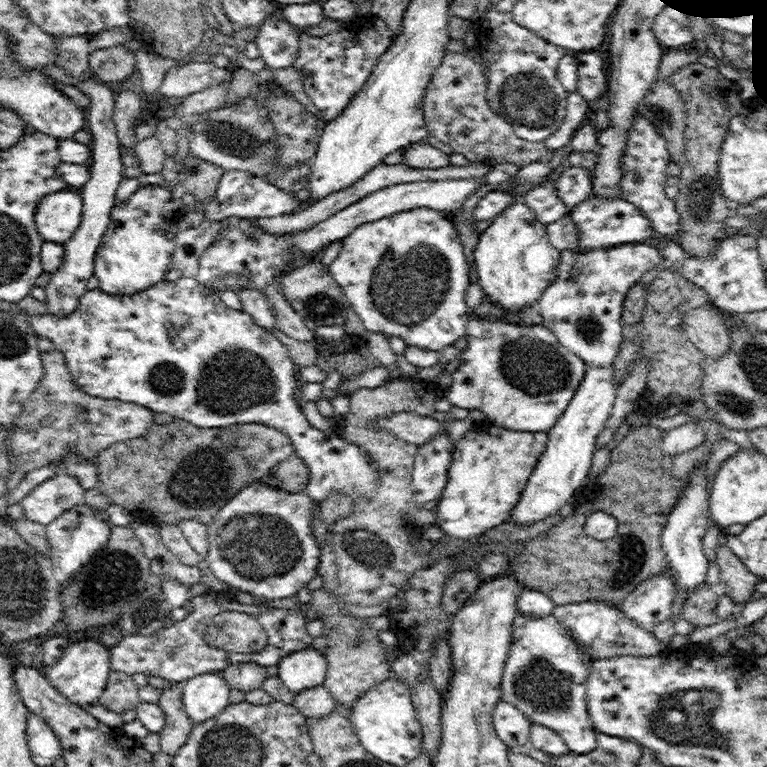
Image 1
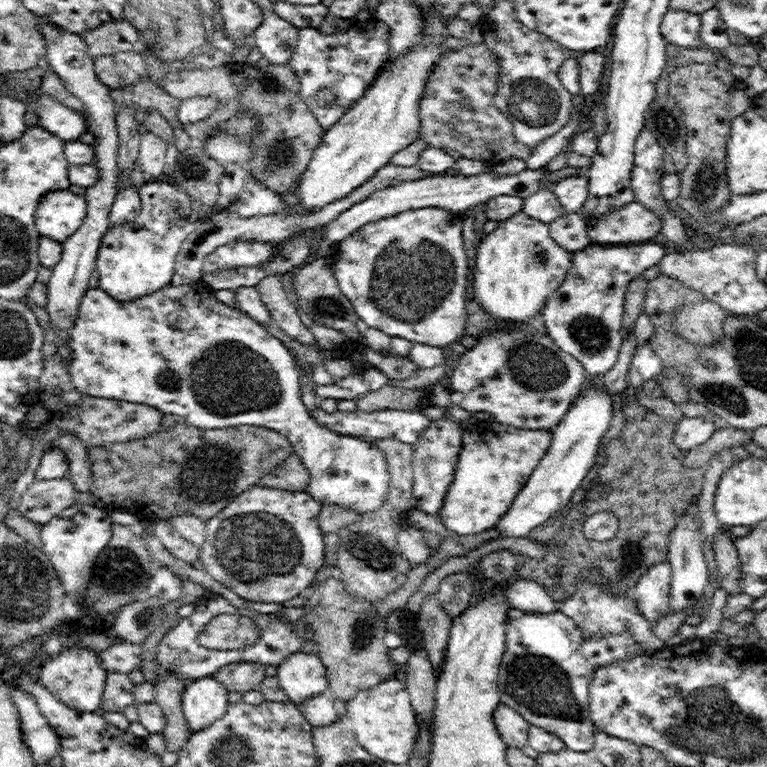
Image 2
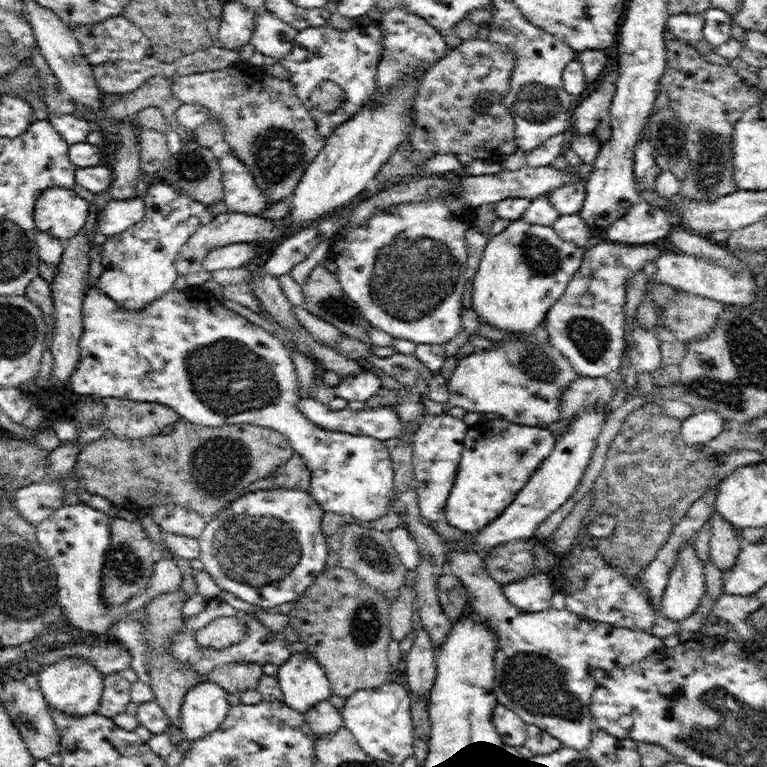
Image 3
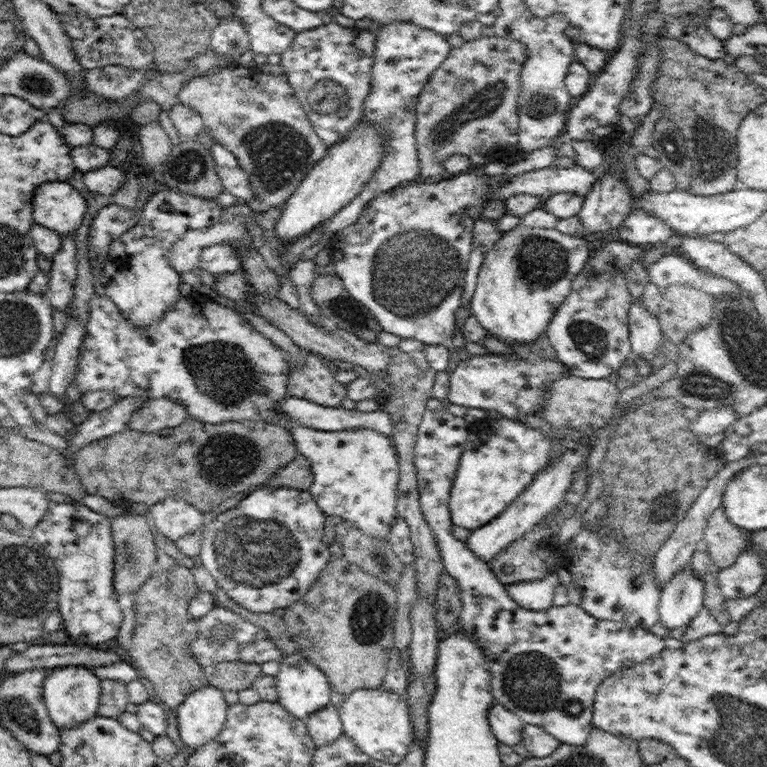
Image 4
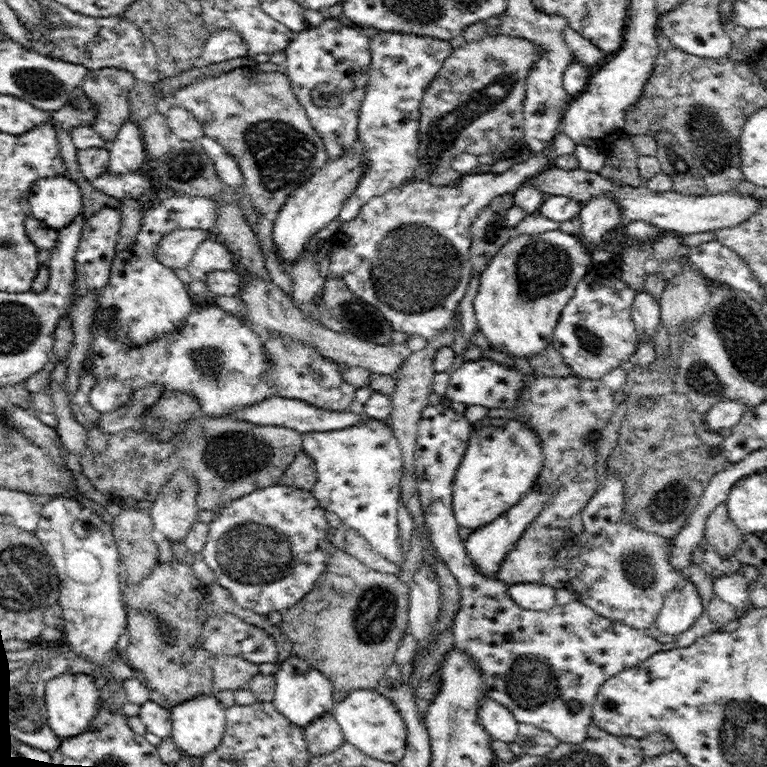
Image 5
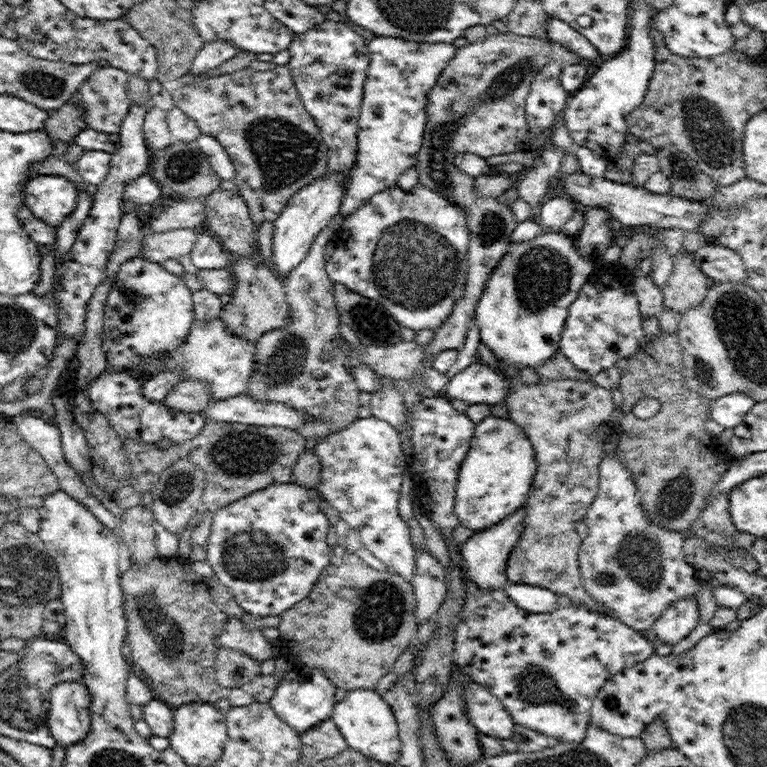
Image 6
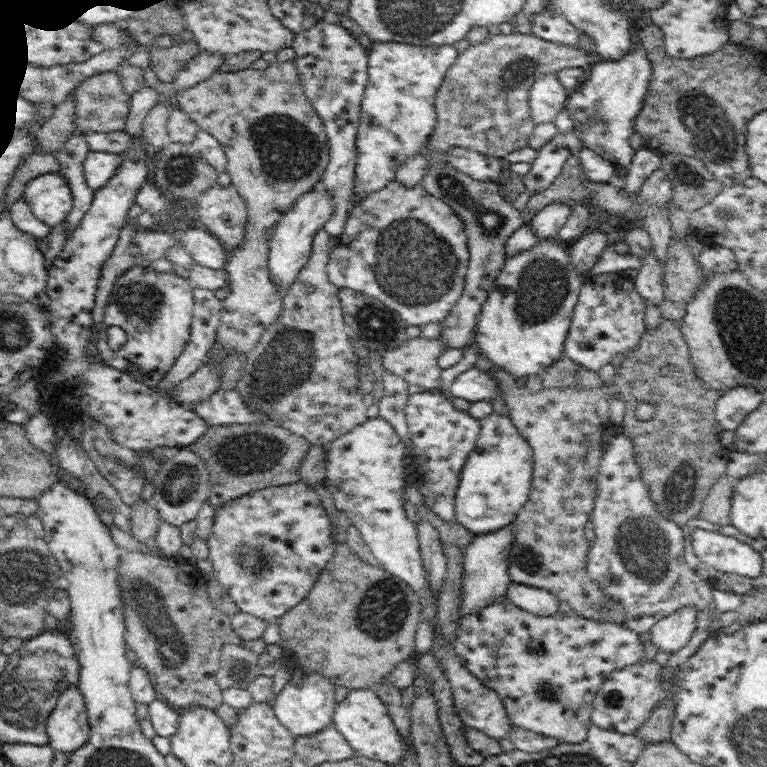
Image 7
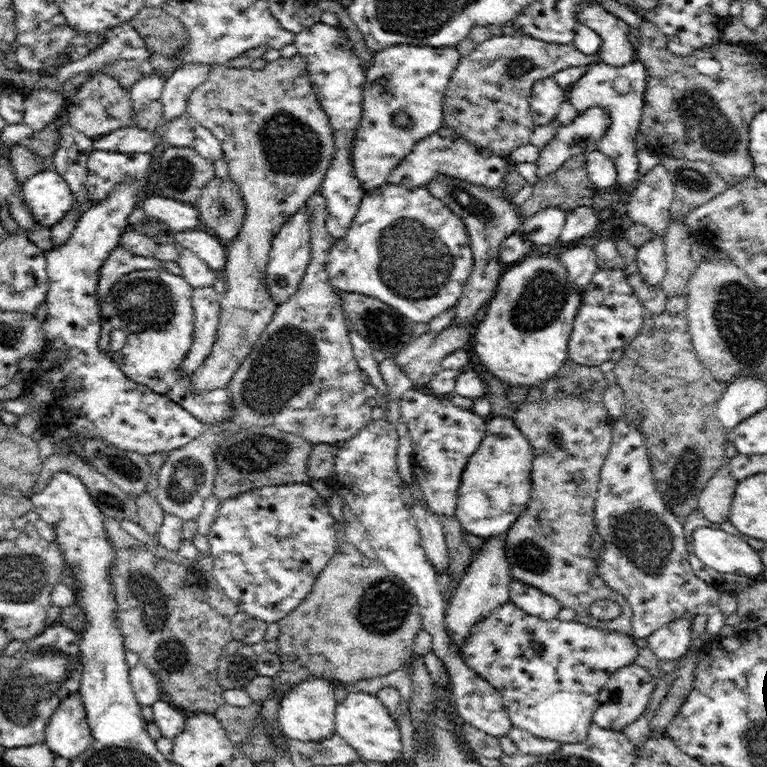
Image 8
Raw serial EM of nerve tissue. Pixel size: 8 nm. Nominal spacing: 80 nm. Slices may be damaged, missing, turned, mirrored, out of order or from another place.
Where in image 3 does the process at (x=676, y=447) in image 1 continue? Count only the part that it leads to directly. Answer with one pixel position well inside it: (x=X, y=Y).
(x=699, y=429)

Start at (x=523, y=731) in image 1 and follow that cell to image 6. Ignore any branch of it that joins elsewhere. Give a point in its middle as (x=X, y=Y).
(x=485, y=712)

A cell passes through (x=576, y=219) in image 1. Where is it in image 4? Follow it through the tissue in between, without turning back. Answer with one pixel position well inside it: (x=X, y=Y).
(x=641, y=228)

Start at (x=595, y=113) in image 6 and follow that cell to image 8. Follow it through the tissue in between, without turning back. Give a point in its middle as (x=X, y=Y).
(x=595, y=89)

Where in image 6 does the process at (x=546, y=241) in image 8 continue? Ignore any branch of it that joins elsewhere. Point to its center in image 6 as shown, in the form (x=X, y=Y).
(x=554, y=215)

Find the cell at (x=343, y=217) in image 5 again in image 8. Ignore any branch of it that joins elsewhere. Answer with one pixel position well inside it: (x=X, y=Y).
(x=409, y=79)

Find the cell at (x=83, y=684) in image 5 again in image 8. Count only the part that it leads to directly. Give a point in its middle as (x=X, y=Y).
(x=68, y=735)

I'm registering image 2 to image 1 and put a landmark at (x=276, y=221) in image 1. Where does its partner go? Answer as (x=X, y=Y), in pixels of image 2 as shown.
(x=276, y=221)

